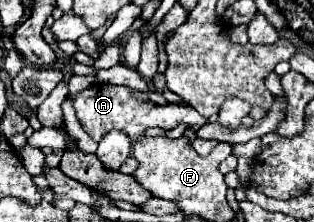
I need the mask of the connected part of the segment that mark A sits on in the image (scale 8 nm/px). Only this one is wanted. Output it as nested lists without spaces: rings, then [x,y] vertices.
[[[94,83],[92,87],[88,87],[82,93],[70,95],[72,105],[76,109],[76,117],[82,125],[82,129],[94,139],[100,141],[106,133],[110,133],[112,129],[124,131],[132,141],[136,141],[138,137],[144,135],[144,131],[148,127],[160,127],[164,131],[174,129],[178,125],[184,125],[186,129],[194,129],[198,131],[200,127],[204,127],[208,123],[206,117],[202,117],[198,111],[194,111],[188,105],[180,105],[180,103],[166,103],[166,105],[154,105],[154,103],[146,103],[140,99],[132,97],[132,89],[128,87],[118,87],[118,85],[104,85],[104,83]]]

